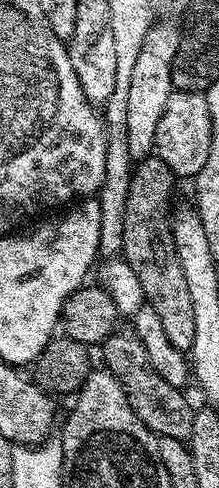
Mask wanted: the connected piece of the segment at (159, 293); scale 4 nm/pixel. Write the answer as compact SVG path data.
M157 155L146 156L132 167L128 198L125 203L124 244L121 256L137 273L146 303L153 310L157 310L157 318L161 318L161 326L165 329L169 342L173 342L177 350L186 353L193 346L193 334L197 334L197 325L193 319L193 301L189 298L189 285L185 283L185 274L181 274L181 262L177 262L171 237L173 203L171 204L170 196L175 192L175 183L177 183L175 172L169 170L169 166L165 166L165 162L161 162L161 158Z

